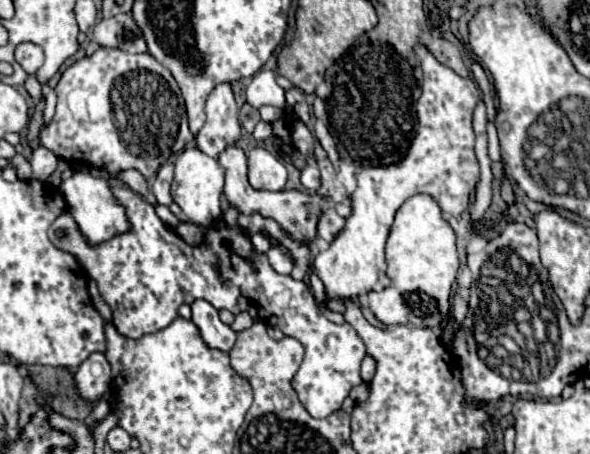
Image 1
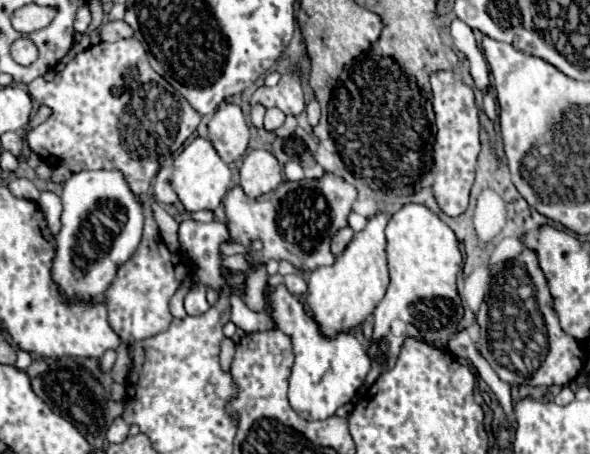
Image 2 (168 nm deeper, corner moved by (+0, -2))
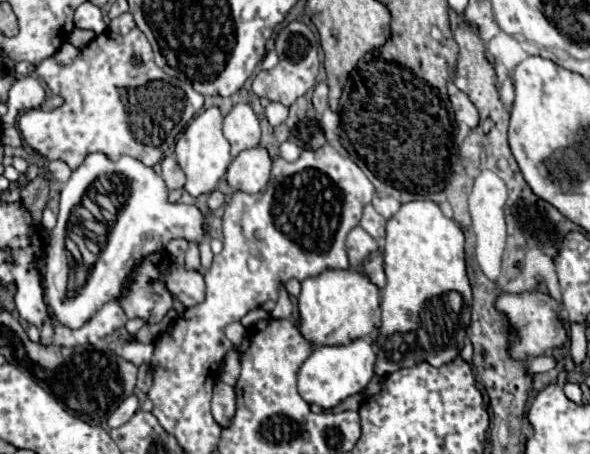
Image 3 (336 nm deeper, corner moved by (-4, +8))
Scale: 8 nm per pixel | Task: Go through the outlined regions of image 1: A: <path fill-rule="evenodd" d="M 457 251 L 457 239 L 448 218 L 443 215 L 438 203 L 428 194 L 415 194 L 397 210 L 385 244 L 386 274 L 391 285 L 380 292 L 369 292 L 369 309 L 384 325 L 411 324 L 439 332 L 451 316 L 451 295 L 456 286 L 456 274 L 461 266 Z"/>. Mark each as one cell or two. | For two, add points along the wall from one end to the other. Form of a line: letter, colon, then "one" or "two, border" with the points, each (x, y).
A: one

